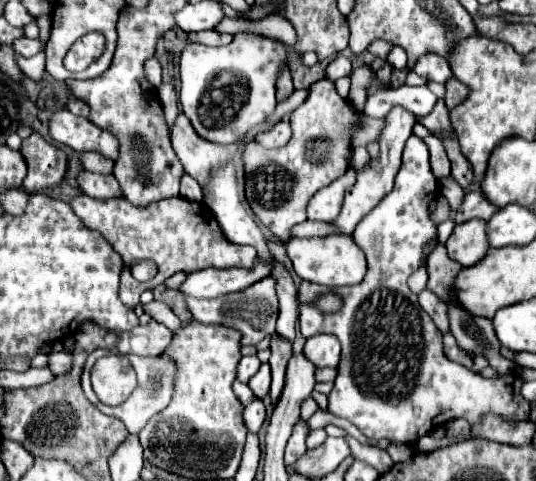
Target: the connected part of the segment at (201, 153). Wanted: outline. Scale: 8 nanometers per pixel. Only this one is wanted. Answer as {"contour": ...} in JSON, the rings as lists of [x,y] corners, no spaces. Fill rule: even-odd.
{"contour":[[[184,113],[176,117],[170,129],[170,139],[172,139],[172,149],[182,161],[184,169],[188,171],[190,177],[200,181],[202,187],[208,181],[210,169],[233,158],[238,149],[236,145],[214,145],[210,141],[202,141]]]}

